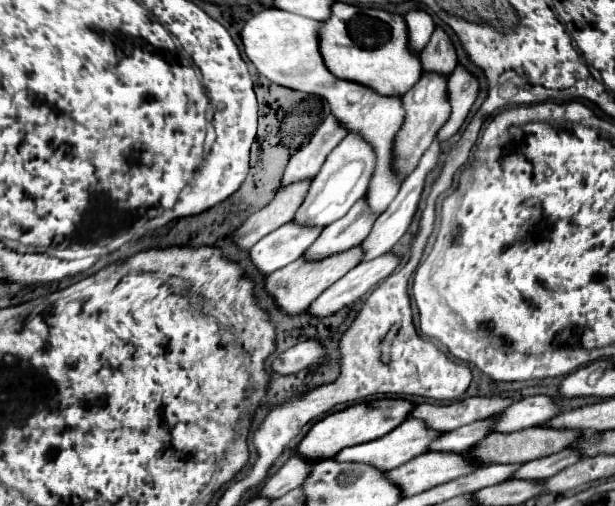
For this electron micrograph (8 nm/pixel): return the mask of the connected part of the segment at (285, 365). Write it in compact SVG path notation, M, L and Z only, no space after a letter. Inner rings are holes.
M302 341L280 353L278 359L274 359L272 363L272 371L276 375L292 375L308 365L322 363L324 359L326 359L324 347L318 341Z

